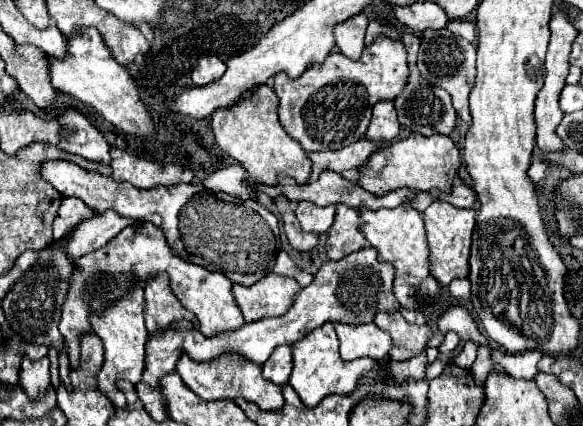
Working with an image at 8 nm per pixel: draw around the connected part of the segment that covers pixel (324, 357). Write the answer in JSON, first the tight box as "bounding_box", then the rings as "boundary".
{"bounding_box":[289,323,377,407],"boundary":[[[323,323],[321,327],[311,331],[311,335],[307,335],[305,339],[293,343],[291,349],[293,349],[293,373],[289,385],[297,391],[297,395],[307,407],[315,407],[323,397],[331,393],[339,393],[339,395],[351,393],[357,387],[359,377],[377,367],[377,361],[367,357],[357,361],[343,361],[339,357],[339,341],[333,323]]]}

